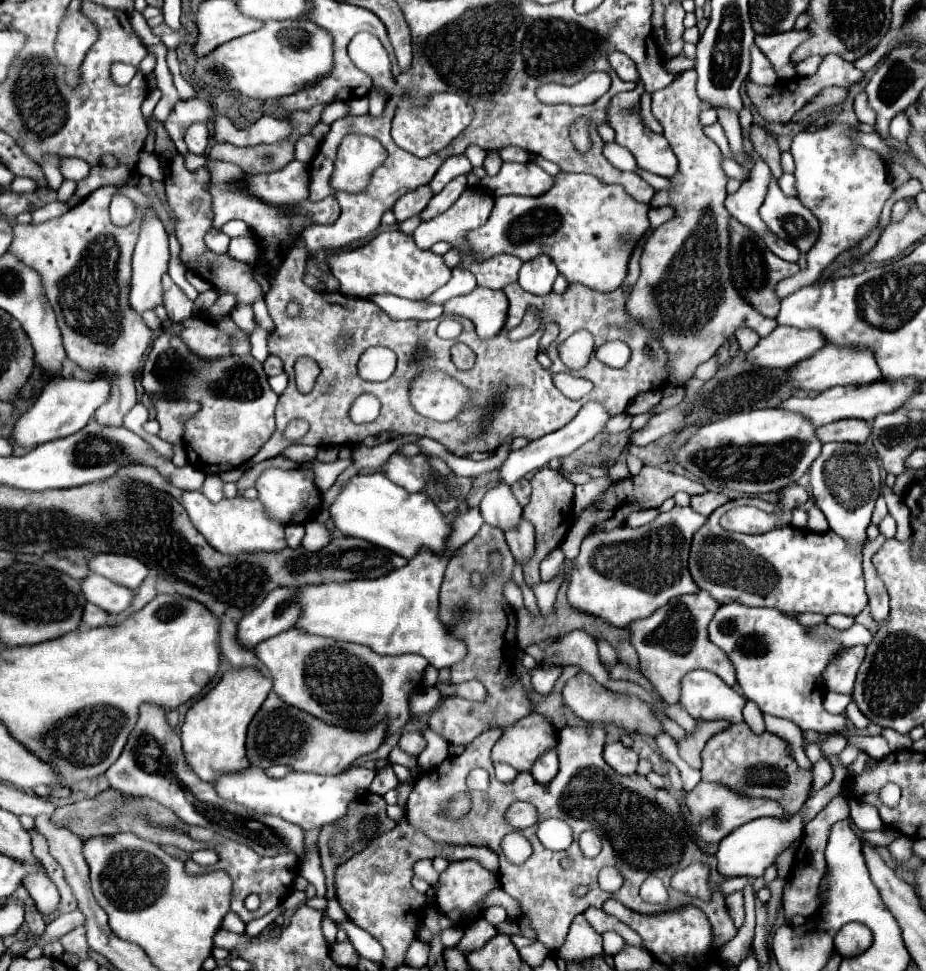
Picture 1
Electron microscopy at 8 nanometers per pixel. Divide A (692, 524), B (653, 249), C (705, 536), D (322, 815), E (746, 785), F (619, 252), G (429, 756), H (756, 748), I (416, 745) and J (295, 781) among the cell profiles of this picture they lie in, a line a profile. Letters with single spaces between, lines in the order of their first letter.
A
B
C
D J
E H
F
G
I

